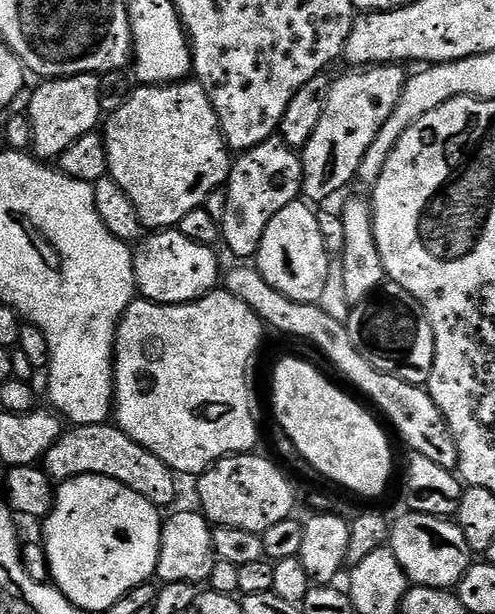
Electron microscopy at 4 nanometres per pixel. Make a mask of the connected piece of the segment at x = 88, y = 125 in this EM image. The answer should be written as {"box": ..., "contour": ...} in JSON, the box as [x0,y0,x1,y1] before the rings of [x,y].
{"box":[26,73,101,163],"contour":[[[83,73],[73,77],[44,79],[32,93],[32,102],[26,106],[30,123],[34,127],[31,152],[45,163],[55,162],[82,135],[93,132],[101,124],[100,77]]]}

